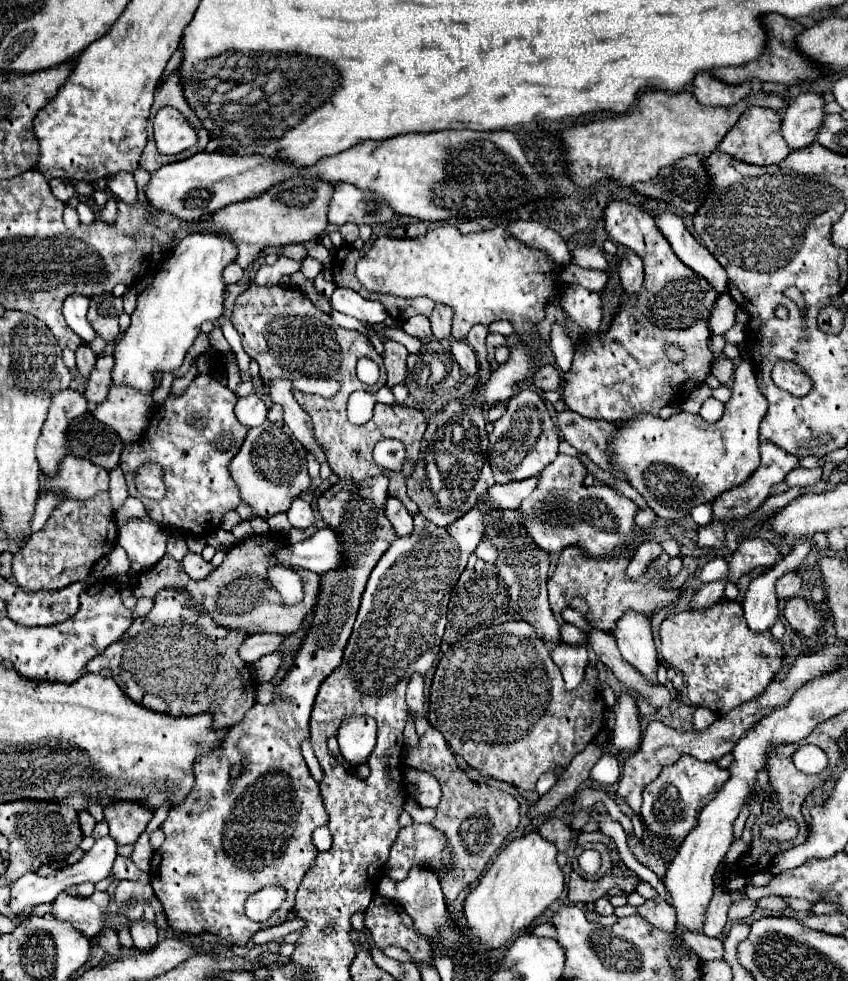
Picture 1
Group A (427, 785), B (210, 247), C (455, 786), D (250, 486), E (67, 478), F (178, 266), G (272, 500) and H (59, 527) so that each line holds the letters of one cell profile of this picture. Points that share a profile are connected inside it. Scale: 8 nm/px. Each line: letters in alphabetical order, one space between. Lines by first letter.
A
B F
C
D G
E
H

